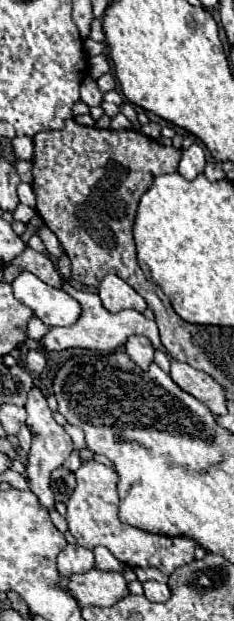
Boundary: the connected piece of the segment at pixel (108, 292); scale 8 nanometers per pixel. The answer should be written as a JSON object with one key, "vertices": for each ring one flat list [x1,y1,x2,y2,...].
{"vertices":[[108,274,102,280,98,294,100,294,100,300,108,312,120,312,124,308,132,308,138,312,146,310,144,298,116,274]]}

